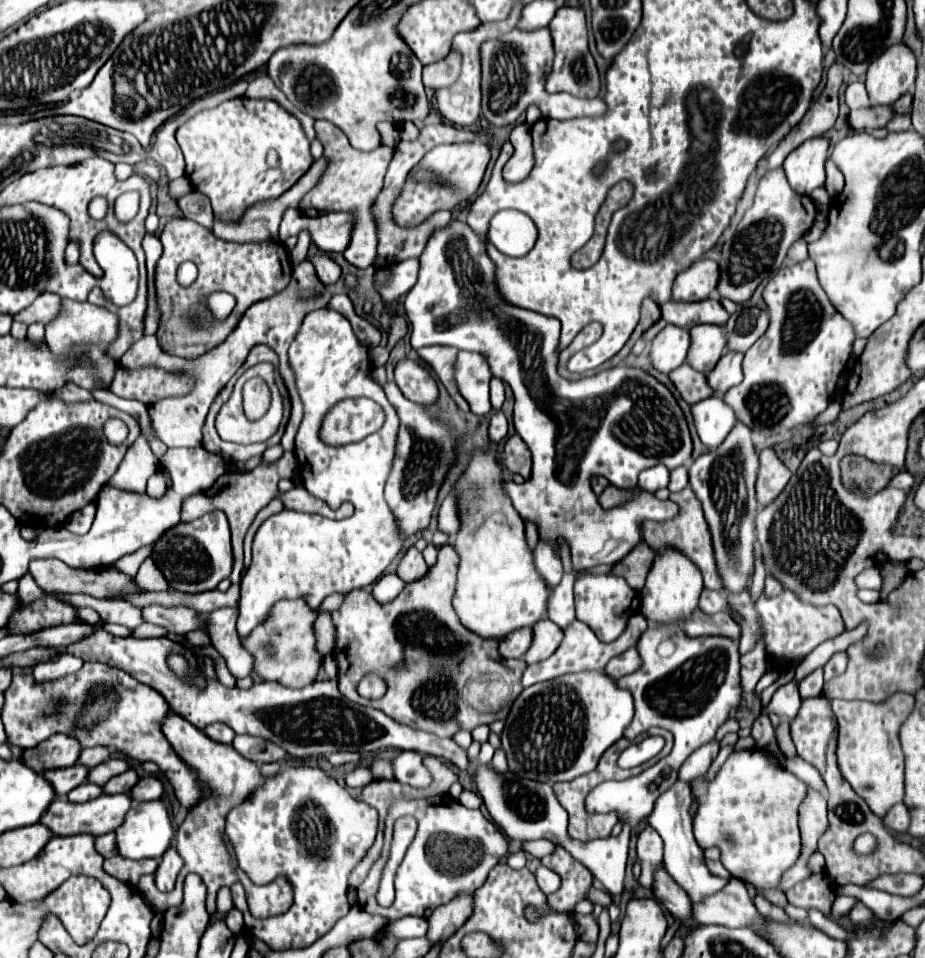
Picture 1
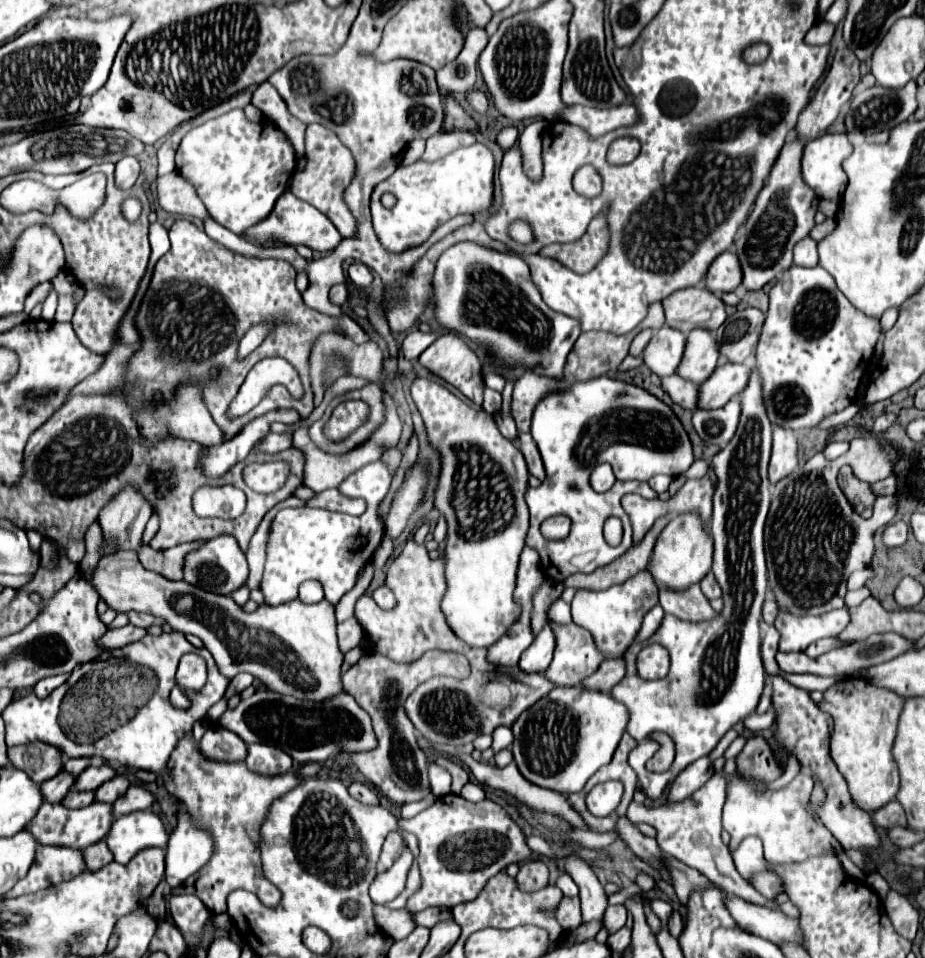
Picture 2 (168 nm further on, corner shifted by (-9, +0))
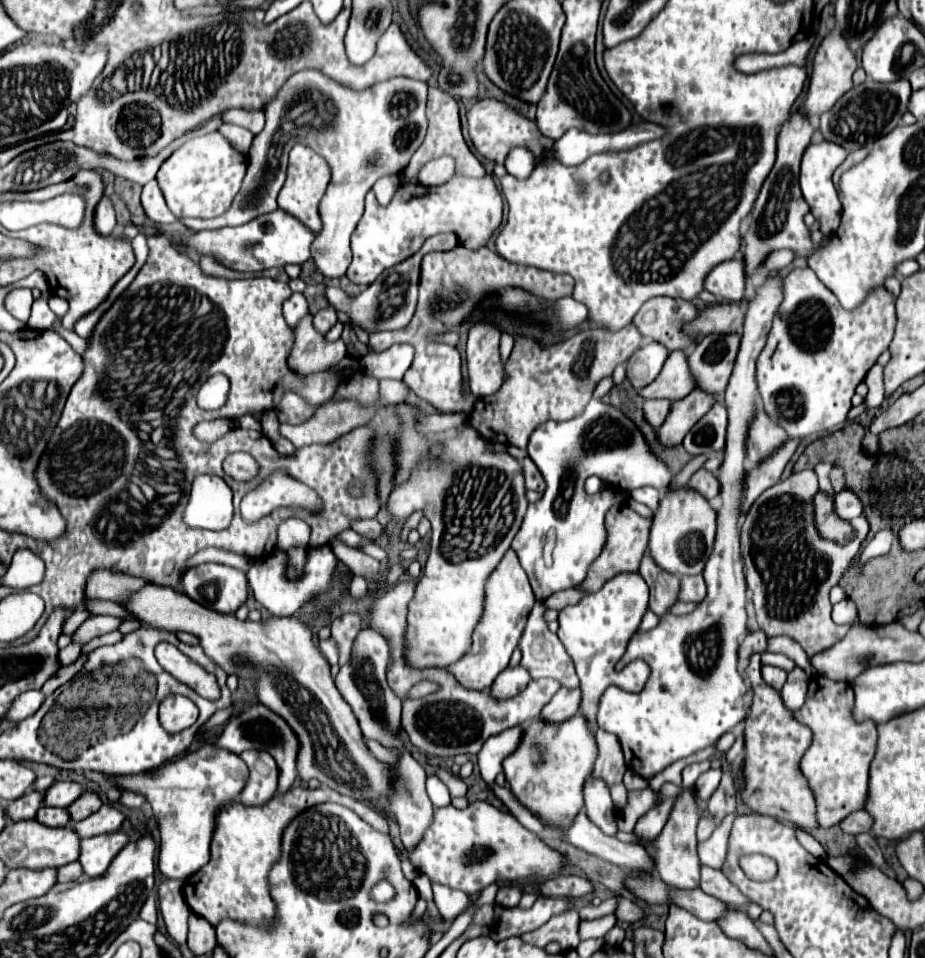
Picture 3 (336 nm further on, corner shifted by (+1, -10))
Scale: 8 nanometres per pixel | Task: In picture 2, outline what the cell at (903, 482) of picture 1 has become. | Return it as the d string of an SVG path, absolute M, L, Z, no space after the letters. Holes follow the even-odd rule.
M890 475L890 477L882 479L882 481L876 481L874 483L874 491L878 495L896 495L896 491L898 491L898 479L894 475Z

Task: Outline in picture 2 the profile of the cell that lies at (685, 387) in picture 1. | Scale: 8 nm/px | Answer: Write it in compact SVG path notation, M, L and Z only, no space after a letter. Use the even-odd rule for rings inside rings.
M670 375L662 379L662 387L664 391L668 391L674 403L692 411L698 407L698 385L694 385L692 381L682 379L680 375Z

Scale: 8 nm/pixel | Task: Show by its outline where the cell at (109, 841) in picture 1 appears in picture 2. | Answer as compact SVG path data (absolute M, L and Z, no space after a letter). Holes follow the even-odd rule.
M100 841L100 843L94 843L90 847L84 849L84 855L86 855L86 865L90 871L94 869L100 869L104 865L108 865L114 857L112 857L112 851L108 849L108 845L104 845L106 841Z

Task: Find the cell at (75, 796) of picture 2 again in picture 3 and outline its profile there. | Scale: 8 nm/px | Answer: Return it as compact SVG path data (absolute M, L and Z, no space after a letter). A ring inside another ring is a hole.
M42 807L42 811L38 811L38 815L34 819L46 827L66 827L70 821L70 815L66 809Z

